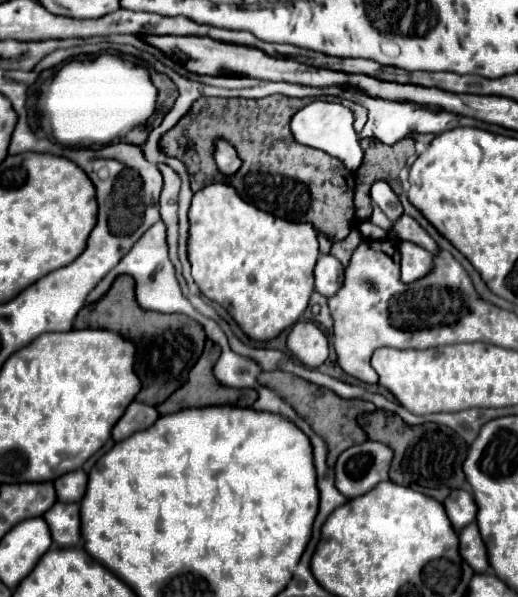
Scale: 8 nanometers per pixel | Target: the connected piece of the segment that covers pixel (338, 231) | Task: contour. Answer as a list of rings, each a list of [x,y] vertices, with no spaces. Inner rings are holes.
[[[283,94],[261,100],[201,96],[193,102],[191,110],[161,136],[159,148],[187,166],[193,192],[213,182],[225,182],[255,208],[289,222],[309,222],[331,242],[339,242],[355,224],[355,174],[347,170],[339,158],[331,158],[309,146],[299,146],[299,142],[293,140],[289,122],[307,102],[307,98],[289,98]],[[219,136],[233,144],[243,162],[233,176],[223,176],[213,160],[213,144]]]

